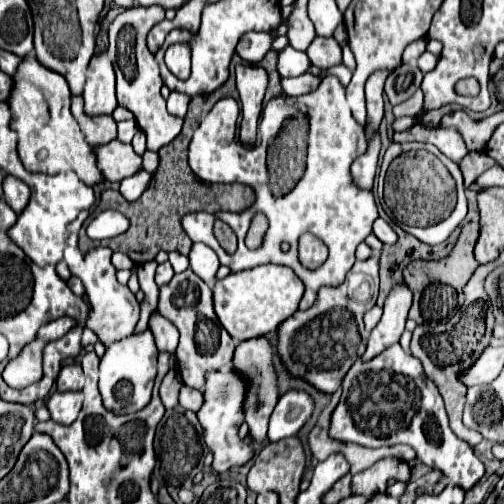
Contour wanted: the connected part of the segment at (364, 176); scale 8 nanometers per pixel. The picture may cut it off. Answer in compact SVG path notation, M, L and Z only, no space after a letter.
M374 136L368 150L352 162L352 182L362 188L362 190L372 190L374 186L374 176L376 176L376 162L378 162L378 152L380 152L380 138Z

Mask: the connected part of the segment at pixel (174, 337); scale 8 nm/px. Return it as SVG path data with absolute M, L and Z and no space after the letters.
M160 314L150 316L148 326L154 332L154 340L156 340L158 350L176 350L176 346L178 346L178 330L176 330L176 326L172 326Z

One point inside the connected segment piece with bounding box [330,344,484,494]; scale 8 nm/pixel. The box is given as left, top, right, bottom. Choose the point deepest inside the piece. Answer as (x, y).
(386, 401)

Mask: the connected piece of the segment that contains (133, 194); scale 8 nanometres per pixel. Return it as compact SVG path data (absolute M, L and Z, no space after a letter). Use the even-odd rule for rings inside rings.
M140 170L136 176L130 176L130 178L124 178L120 182L120 194L132 202L132 200L138 200L142 196L142 192L148 188L150 184L150 174L146 170Z

